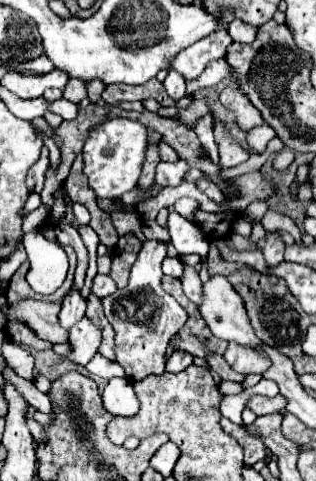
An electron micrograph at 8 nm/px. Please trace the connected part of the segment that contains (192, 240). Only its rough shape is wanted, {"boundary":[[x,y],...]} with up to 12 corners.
{"boundary":[[172,211],[166,229],[180,255],[198,253],[208,243],[198,225]]}

